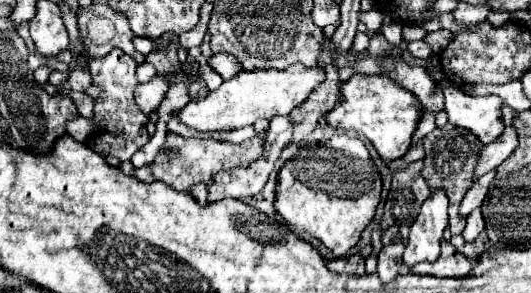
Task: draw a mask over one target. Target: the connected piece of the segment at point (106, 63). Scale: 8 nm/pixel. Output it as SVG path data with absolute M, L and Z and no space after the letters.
M113 49L107 57L91 59L89 65L91 65L89 69L91 69L93 83L101 85L103 91L95 99L95 121L93 121L95 131L89 135L87 145L101 155L115 155L121 161L129 161L133 153L137 153L149 141L149 133L145 129L149 119L139 111L133 99L133 91L139 83L137 73L135 73L137 63L131 55L119 49Z

